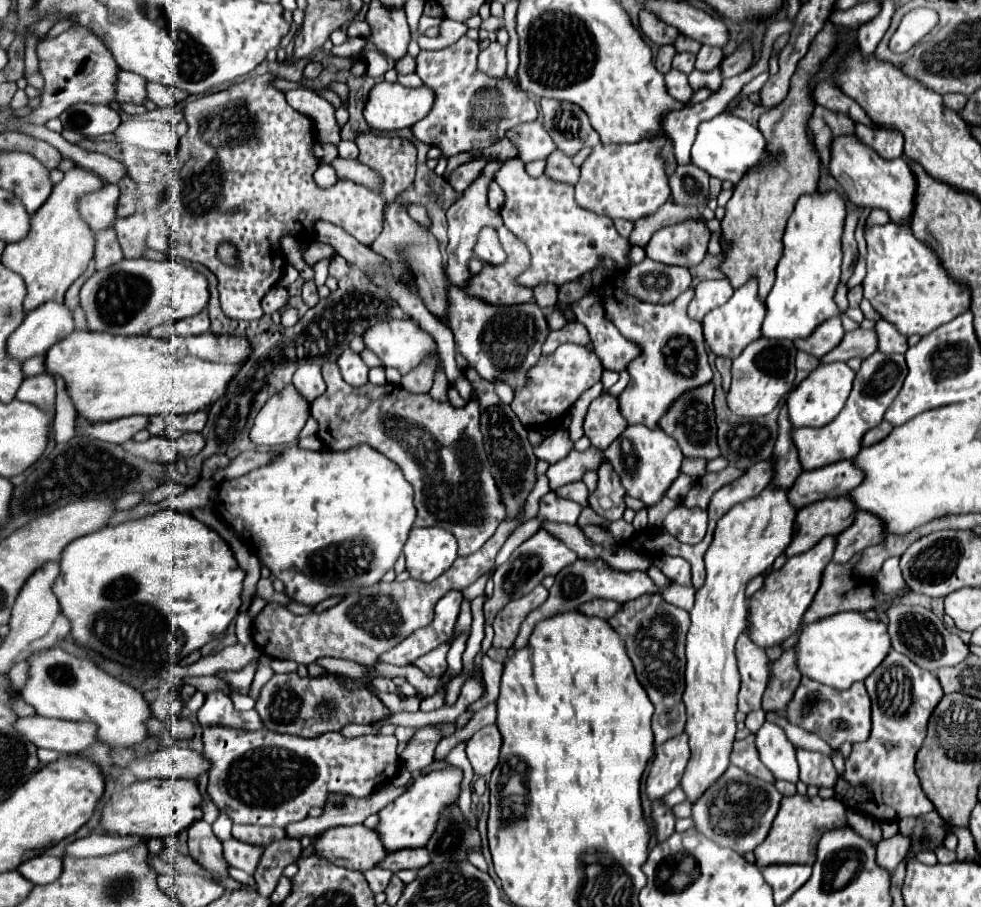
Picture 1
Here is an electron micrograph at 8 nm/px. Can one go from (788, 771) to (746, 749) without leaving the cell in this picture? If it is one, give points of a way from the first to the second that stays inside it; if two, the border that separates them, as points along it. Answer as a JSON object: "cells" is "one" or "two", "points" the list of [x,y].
{"cells":"two","points":[[755,734],[756,747],[758,748],[758,753],[760,753],[760,761],[762,761],[763,766],[766,766],[772,772],[774,779],[777,780]]}

